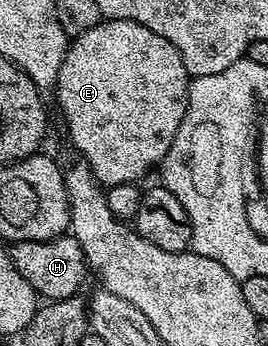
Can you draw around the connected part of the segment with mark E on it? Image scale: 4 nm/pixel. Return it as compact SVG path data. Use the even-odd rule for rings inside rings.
M104 19L93 26L93 30L85 30L85 34L68 43L53 95L71 131L75 148L83 155L80 156L82 163L91 167L100 185L133 184L142 181L142 176L154 164L155 167L162 165L169 146L173 146L177 126L181 126L181 118L185 118L191 81L173 42L132 20Z

